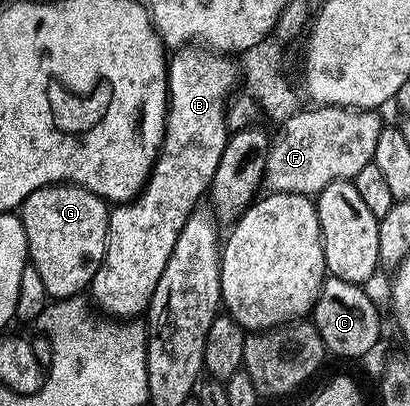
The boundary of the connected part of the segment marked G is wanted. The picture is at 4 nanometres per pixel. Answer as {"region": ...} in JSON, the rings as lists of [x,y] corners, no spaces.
{"region":[[[60,182],[29,195],[21,207],[21,217],[29,265],[41,275],[48,295],[55,300],[82,295],[97,276],[107,251],[108,203],[85,188]]]}

